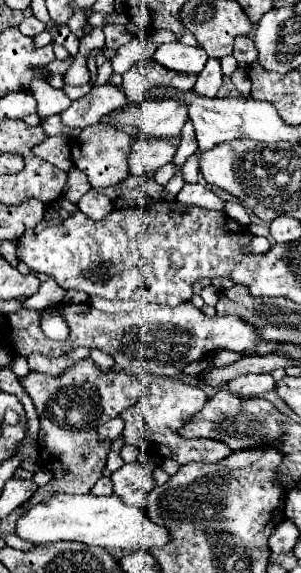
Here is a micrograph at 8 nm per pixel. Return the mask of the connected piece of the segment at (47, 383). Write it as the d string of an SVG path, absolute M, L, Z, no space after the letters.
M90 357L68 367L60 377L30 371L20 383L32 397L40 415L42 465L54 475L48 485L34 493L30 503L36 505L56 493L90 493L92 485L102 477L106 455L110 451L110 441L100 443L96 427L92 425L114 419L122 409L134 405L134 401L142 397L144 385L124 371L100 371Z

